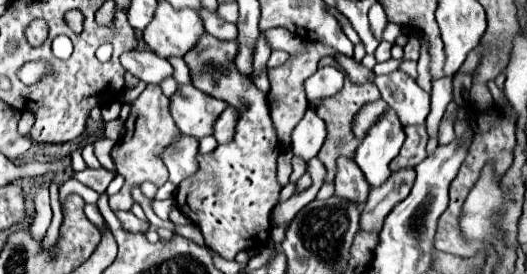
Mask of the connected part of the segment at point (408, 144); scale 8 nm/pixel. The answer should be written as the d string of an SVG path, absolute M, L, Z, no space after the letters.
M409 125L405 127L405 143L399 151L399 155L391 163L391 171L399 171L405 167L415 167L423 157L427 157L425 145L427 145L427 131L425 125Z

